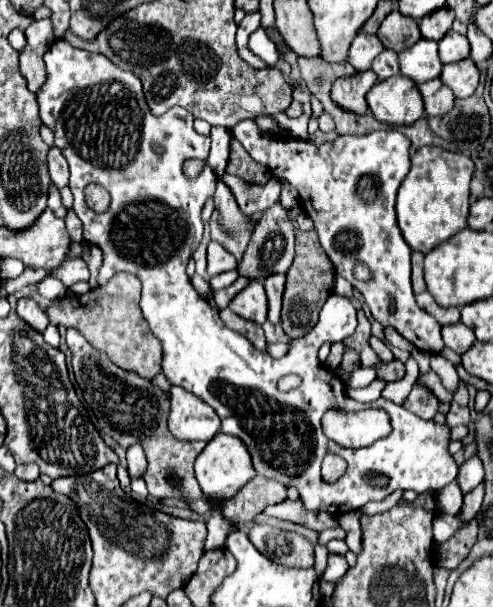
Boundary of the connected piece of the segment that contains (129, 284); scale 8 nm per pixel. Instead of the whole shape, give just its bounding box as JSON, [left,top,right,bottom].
[46,272,162,380]

